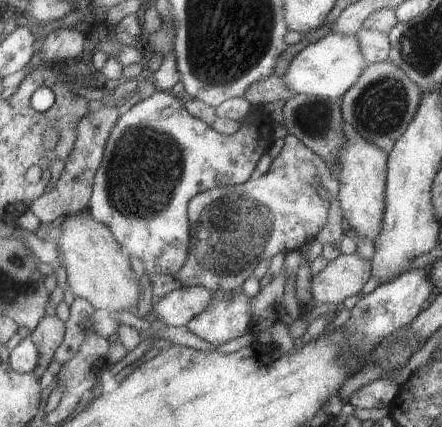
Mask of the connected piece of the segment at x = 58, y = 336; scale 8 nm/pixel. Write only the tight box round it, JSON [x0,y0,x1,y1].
[29,315,64,379]

